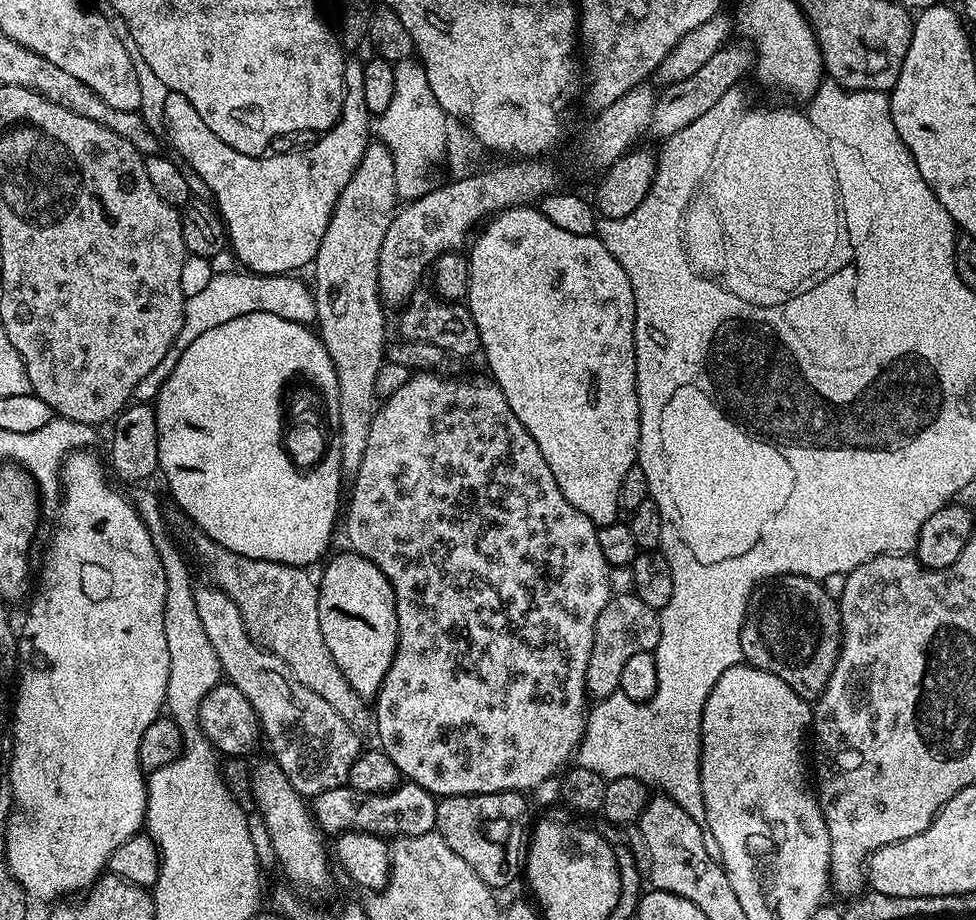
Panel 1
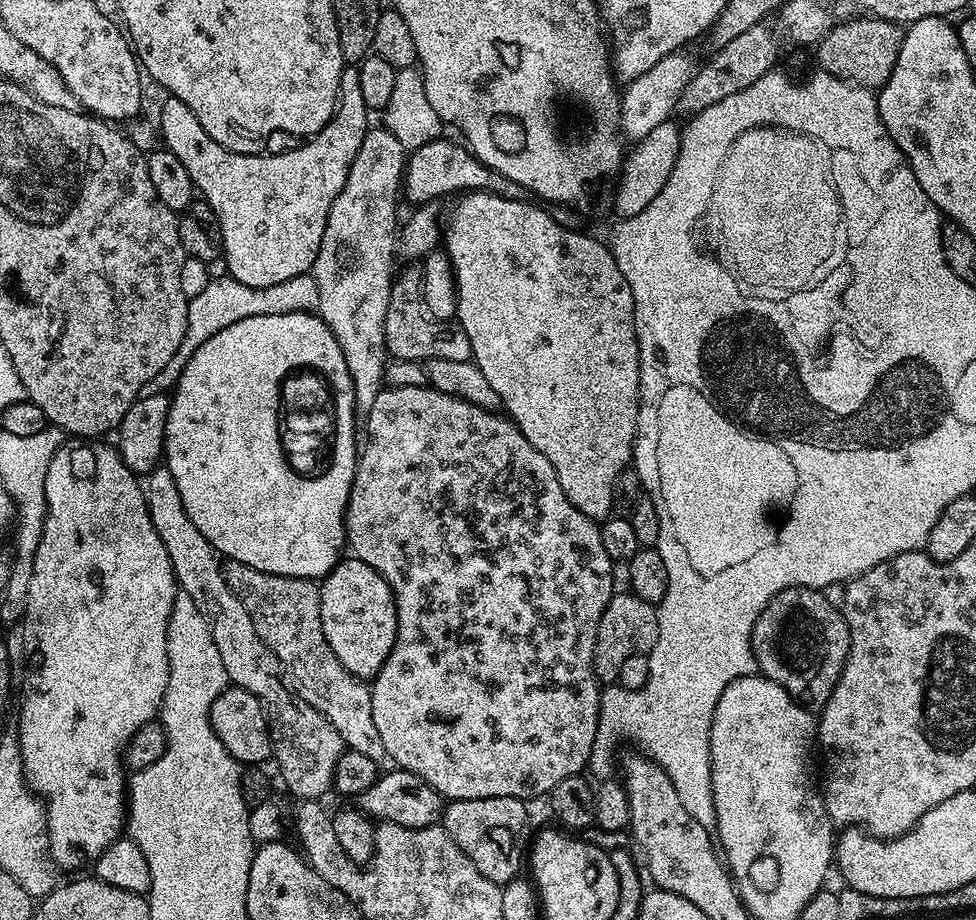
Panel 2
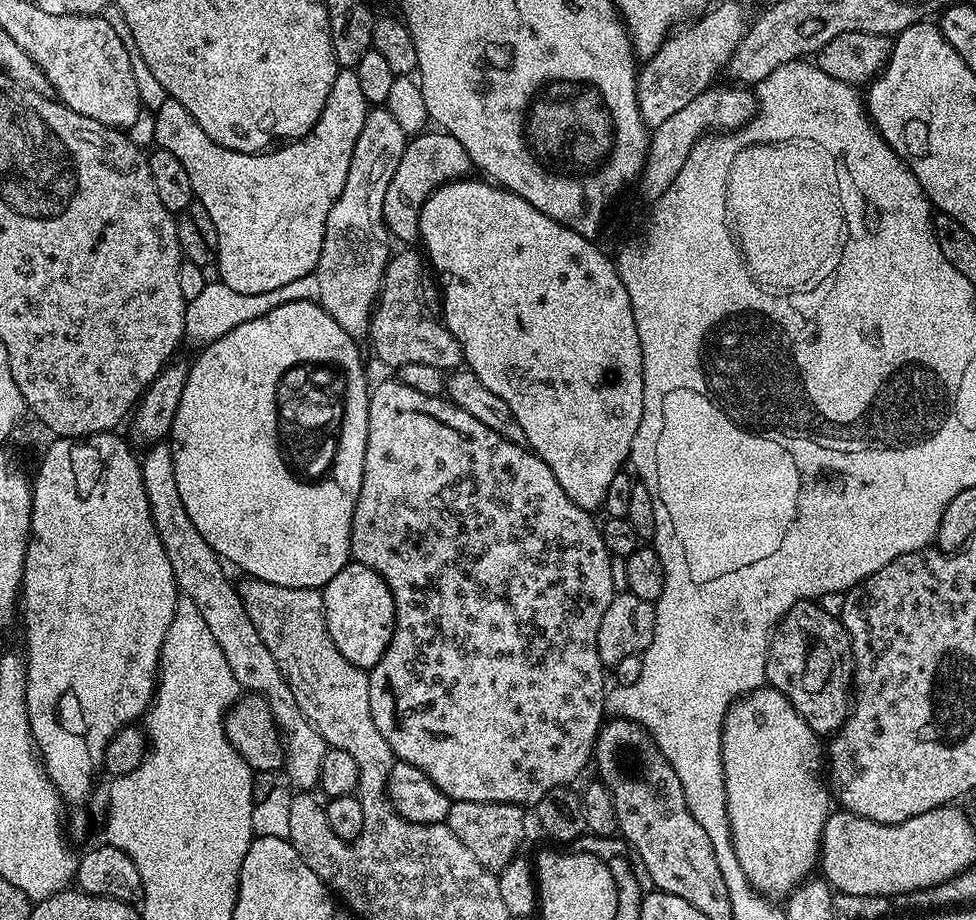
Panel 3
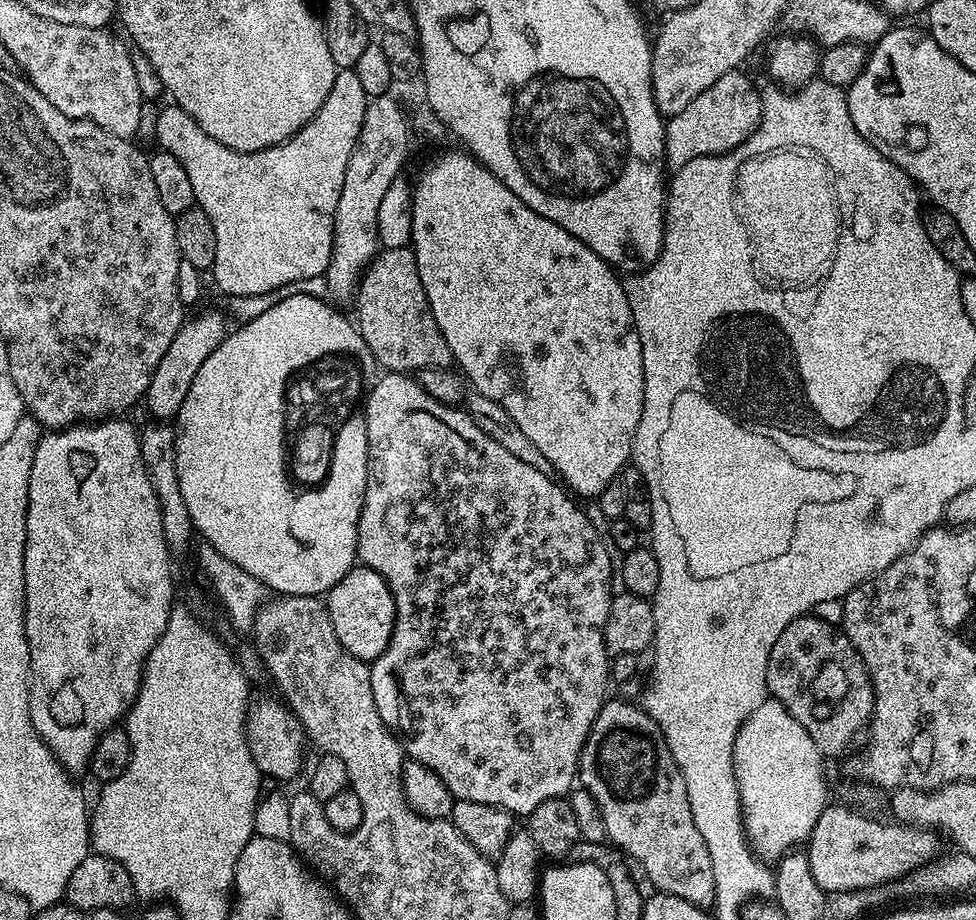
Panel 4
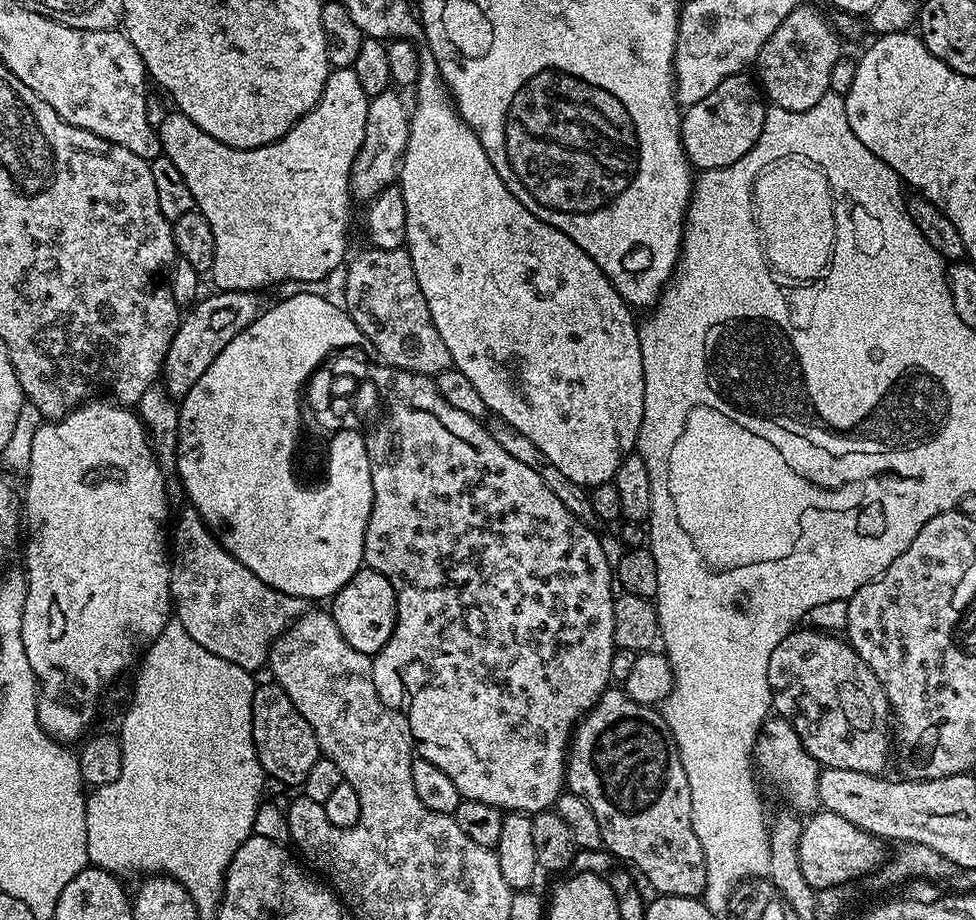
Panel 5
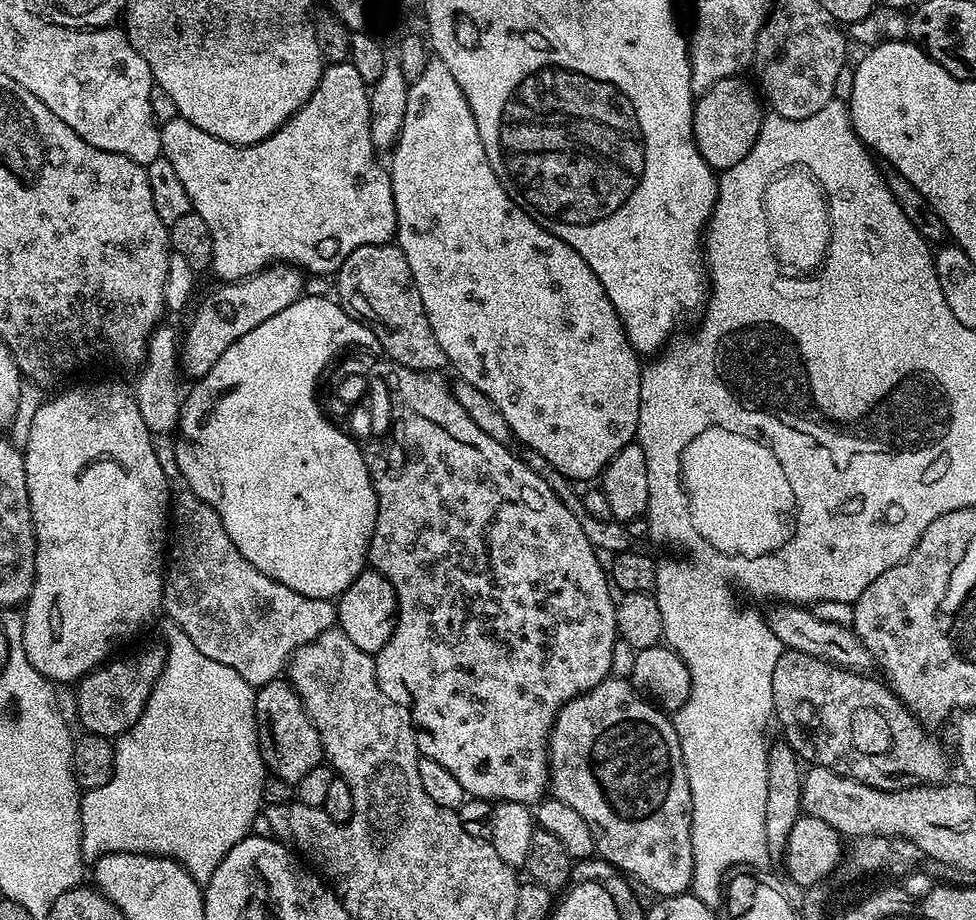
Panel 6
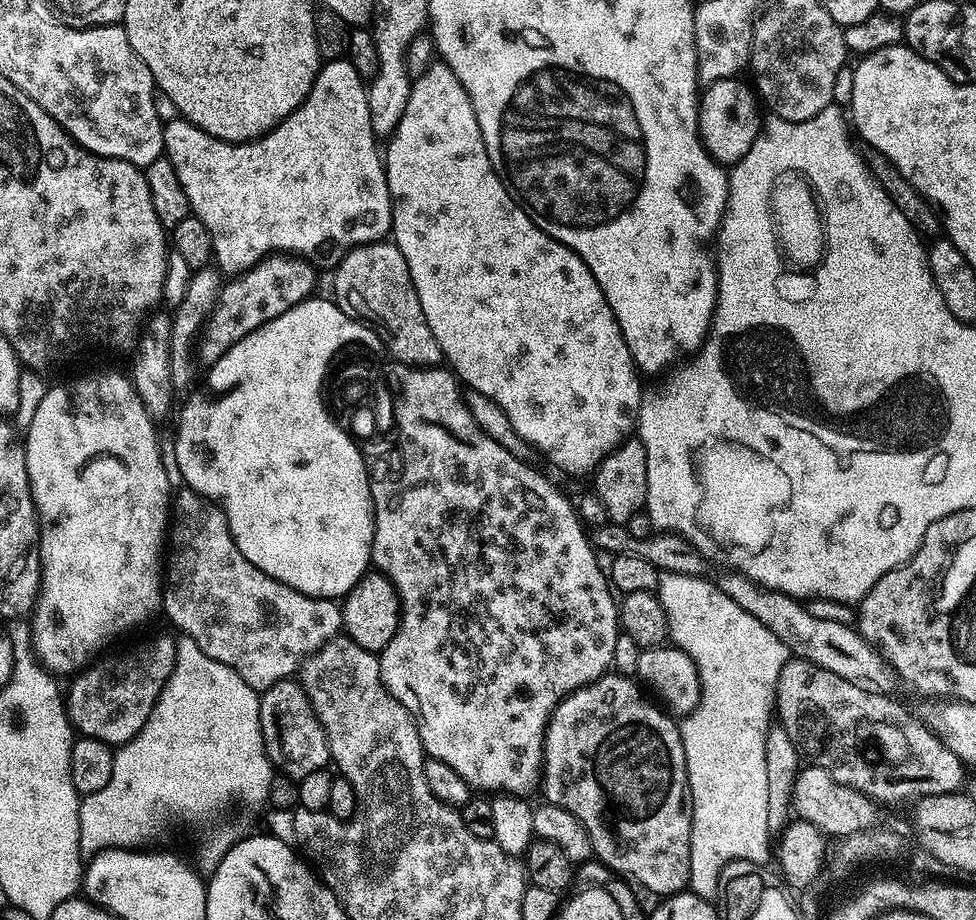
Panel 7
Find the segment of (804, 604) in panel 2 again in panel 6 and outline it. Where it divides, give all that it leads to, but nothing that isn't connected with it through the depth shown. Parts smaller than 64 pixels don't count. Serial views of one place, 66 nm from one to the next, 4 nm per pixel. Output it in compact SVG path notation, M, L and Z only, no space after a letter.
M784 650L772 678L772 706L775 719L780 719L783 739L801 761L809 760L809 765L828 768L840 776L860 780L866 786L883 792L915 788L918 782L928 786L945 783L949 779L947 754L924 733L920 725L923 723L900 703L900 697L887 683L879 679L867 680L866 676L859 671L840 668L821 657Z

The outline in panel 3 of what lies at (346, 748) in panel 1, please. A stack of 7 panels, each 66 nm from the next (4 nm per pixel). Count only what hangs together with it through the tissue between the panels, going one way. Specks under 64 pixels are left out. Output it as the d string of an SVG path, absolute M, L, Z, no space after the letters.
M171 443L153 444L145 452L148 453L140 460L142 486L146 490L146 502L150 502L154 530L158 530L158 538L162 538L162 550L166 550L166 558L170 558L177 589L188 596L190 602L198 606L202 618L206 618L206 626L210 626L210 634L214 634L218 646L222 646L222 654L226 654L226 662L230 662L230 670L234 670L234 678L241 689L252 694L262 694L268 699L280 738L284 741L282 772L288 775L287 783L296 790L315 789L320 782L322 758L326 758L328 744L313 724L300 713L278 662L274 662L274 654L266 650L262 638L256 633L254 622L250 622L246 614L237 585L228 581L220 557L206 542L206 538L198 534L194 522L190 522L190 514L186 514L186 506L182 506L178 482L174 478Z

